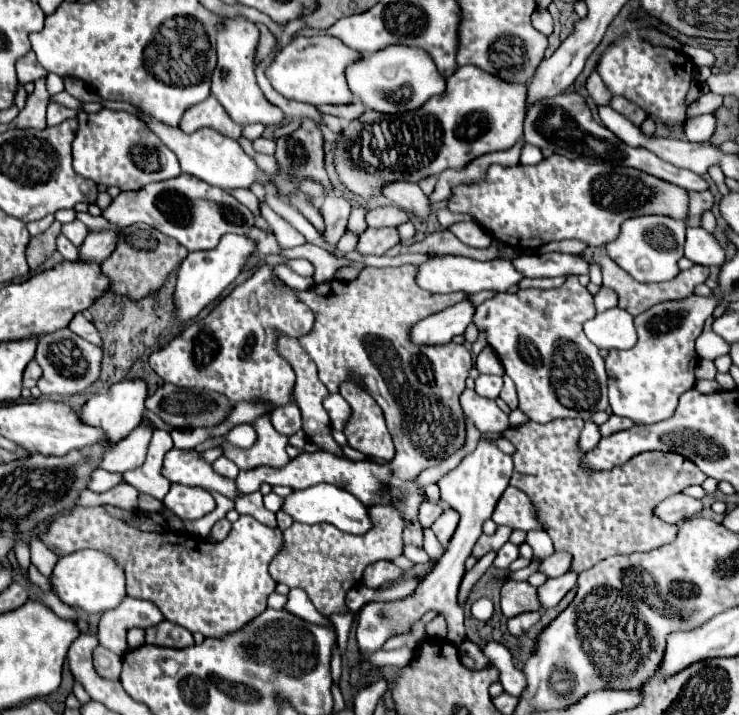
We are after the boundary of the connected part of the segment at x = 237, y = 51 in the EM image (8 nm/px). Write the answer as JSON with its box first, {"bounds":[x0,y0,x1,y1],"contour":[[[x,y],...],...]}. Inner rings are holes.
{"bounds":[212,19,284,127],"contour":[[[224,19],[224,29],[218,31],[218,65],[212,75],[212,95],[218,99],[218,103],[226,109],[230,119],[238,125],[252,125],[252,123],[262,123],[264,127],[280,127],[284,121],[284,111],[270,101],[266,101],[264,93],[260,91],[254,75],[256,67],[256,51],[258,51],[258,27],[244,19]]]}

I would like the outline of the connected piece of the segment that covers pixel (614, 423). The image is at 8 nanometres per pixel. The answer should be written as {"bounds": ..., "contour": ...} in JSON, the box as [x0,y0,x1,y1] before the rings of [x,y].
{"bounds":[600,415,636,437],"contour":[[[612,415],[604,425],[600,425],[600,433],[602,437],[604,435],[612,435],[612,433],[618,433],[618,431],[624,431],[624,429],[630,429],[634,427],[636,423],[628,417],[618,417],[618,415]]]}

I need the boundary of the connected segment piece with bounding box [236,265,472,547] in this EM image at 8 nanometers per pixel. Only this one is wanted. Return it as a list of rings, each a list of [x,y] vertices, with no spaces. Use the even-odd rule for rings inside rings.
[[[418,265],[366,267],[354,281],[332,279],[304,291],[292,289],[316,315],[312,331],[298,339],[300,347],[316,363],[320,381],[330,393],[338,393],[344,381],[354,381],[382,407],[388,431],[396,445],[396,457],[392,463],[378,465],[372,461],[338,459],[324,451],[302,451],[298,457],[290,459],[284,469],[276,469],[276,473],[268,473],[268,469],[240,471],[236,485],[242,493],[258,491],[264,481],[270,485],[286,485],[290,489],[330,483],[352,493],[364,501],[364,505],[372,505],[388,503],[390,497],[384,497],[380,489],[382,485],[388,485],[392,495],[404,497],[402,509],[404,519],[408,521],[408,539],[404,539],[404,543],[422,547],[424,531],[416,519],[418,505],[422,503],[422,491],[414,487],[412,479],[420,471],[440,465],[466,443],[466,415],[458,403],[458,397],[466,387],[464,381],[472,367],[472,355],[458,343],[416,347],[408,341],[412,323],[466,299],[466,293],[436,295],[420,289],[416,283],[416,273]],[[390,399],[406,399],[408,403],[400,405],[398,401],[398,405],[392,405],[396,401]]]

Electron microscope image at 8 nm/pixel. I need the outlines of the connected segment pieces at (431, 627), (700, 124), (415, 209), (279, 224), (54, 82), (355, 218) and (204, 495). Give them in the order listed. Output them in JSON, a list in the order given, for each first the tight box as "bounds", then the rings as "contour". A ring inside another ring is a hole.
[{"bounds":[426,613,448,637],"contour":[[[438,613],[430,623],[426,623],[426,633],[428,633],[428,637],[446,637],[448,635],[446,617],[442,613]]]},{"bounds":[684,113,716,141],"contour":[[[712,113],[692,117],[684,123],[684,135],[688,141],[708,141],[716,131],[716,117]]]},{"bounds":[382,183,430,219],"contour":[[[390,183],[382,189],[382,193],[406,213],[414,213],[420,219],[428,219],[430,199],[416,183]]]},{"bounds":[268,207,306,247],"contour":[[[268,207],[268,225],[272,233],[276,235],[276,241],[280,247],[296,247],[296,245],[306,243],[304,235],[296,231],[288,221],[284,221],[280,215],[276,215],[270,207]]]},{"bounds":[46,73,64,95],"contour":[[[48,73],[48,77],[46,77],[46,89],[48,89],[50,95],[56,95],[56,93],[64,91],[64,79],[60,79],[54,73]]]},{"bounds":[346,207,366,235],"contour":[[[356,207],[356,209],[352,209],[350,219],[348,219],[348,229],[346,229],[346,231],[354,233],[354,235],[364,233],[364,231],[366,231],[366,221],[364,221],[364,215],[366,215],[366,209],[364,209],[364,207]]]},{"bounds":[164,483,216,521],"contour":[[[172,483],[168,495],[164,497],[164,505],[184,521],[184,519],[204,517],[216,507],[216,501],[210,495],[210,491],[206,491],[204,487],[188,487]]]}]

